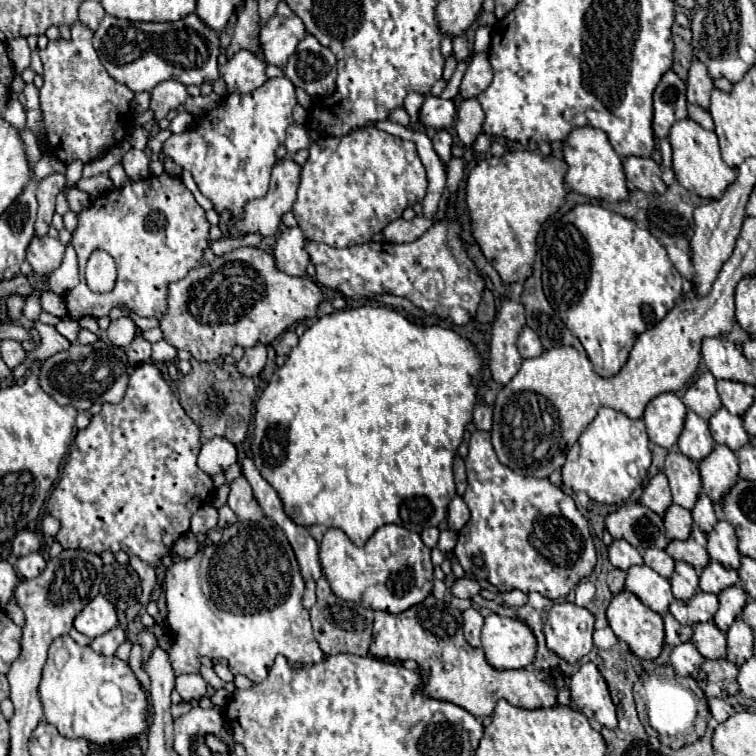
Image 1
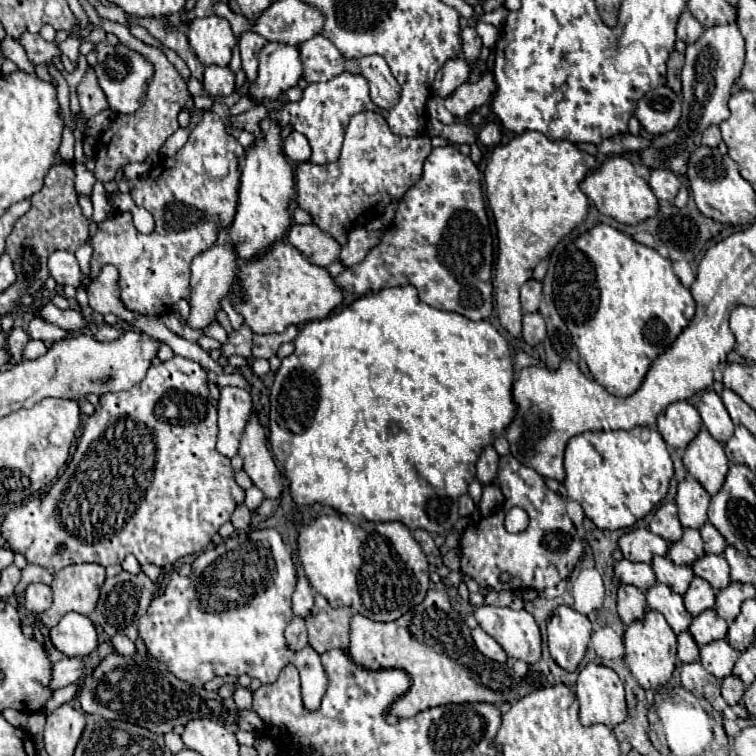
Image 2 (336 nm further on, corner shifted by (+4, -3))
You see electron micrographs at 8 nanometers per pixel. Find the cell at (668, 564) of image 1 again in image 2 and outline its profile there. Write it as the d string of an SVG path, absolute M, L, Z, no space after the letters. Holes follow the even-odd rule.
M654 556L652 560L652 568L656 574L656 580L666 584L670 590L674 590L676 594L686 594L692 578L694 578L694 570L688 566L676 566L672 564L672 560L668 560L668 556Z

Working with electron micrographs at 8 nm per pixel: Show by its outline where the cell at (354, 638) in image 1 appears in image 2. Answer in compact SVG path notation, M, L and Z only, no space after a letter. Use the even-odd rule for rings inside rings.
M316 594L316 604L312 608L312 614L306 618L308 644L318 654L324 654L334 648L348 650L350 618L352 610L348 606L332 608L320 594Z

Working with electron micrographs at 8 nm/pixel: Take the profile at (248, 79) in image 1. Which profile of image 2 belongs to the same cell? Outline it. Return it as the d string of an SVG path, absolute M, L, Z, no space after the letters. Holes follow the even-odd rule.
M208 66L204 70L204 80L202 80L204 92L212 98L218 96L230 96L234 92L234 74L230 72L228 66Z

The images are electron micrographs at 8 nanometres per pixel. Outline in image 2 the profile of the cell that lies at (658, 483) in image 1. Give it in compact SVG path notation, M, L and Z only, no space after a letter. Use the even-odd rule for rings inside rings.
M666 502L656 510L654 518L650 520L650 530L654 534L662 536L664 540L668 540L670 544L678 542L682 538L684 528L682 528L682 524L678 520L678 510L676 510L674 502Z

